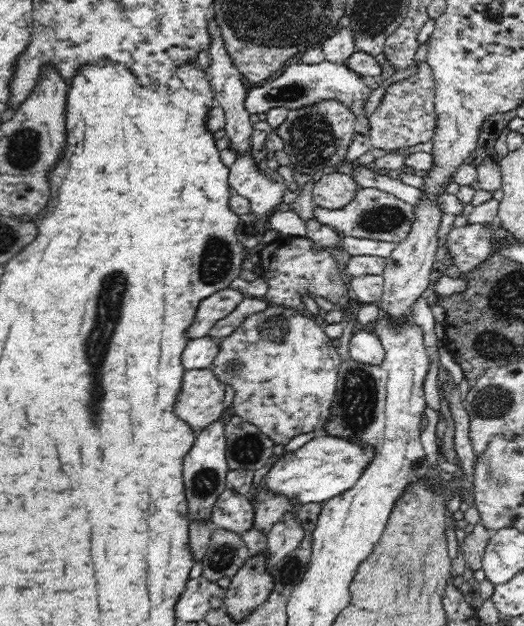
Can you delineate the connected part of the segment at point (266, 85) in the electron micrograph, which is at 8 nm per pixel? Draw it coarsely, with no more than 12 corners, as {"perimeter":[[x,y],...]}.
{"perimeter":[[328,60],[288,66],[246,93],[252,115],[333,98],[364,116],[371,81]]}

